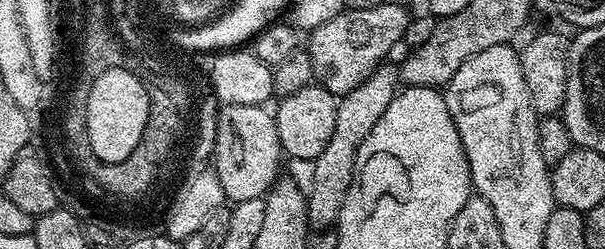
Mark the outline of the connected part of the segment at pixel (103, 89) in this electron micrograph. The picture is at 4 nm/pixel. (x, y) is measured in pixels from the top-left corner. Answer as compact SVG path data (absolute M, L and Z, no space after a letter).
M114 69L106 72L98 84L94 84L94 96L90 96L89 122L92 124L94 152L104 154L129 153L139 145L149 116L147 88L141 85L140 78L127 69Z

